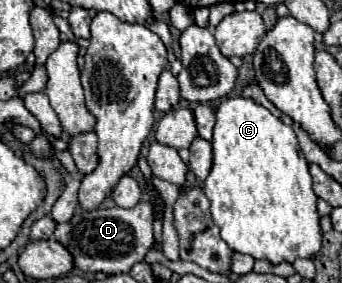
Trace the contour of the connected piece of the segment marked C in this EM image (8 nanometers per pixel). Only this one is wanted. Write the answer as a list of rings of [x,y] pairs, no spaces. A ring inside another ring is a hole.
[[[228,98],[216,108],[216,126],[212,138],[212,170],[204,180],[204,194],[212,202],[214,224],[220,226],[222,240],[242,254],[250,254],[256,260],[266,258],[274,264],[294,262],[296,258],[314,258],[322,246],[320,216],[316,212],[318,196],[312,190],[312,176],[308,162],[298,146],[292,126],[286,126],[278,116],[266,110],[252,98]]]

